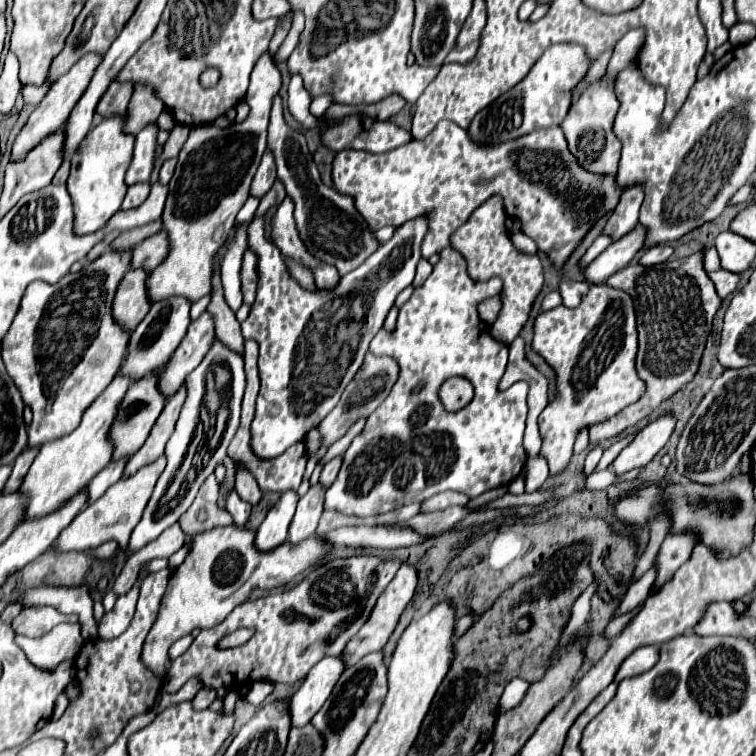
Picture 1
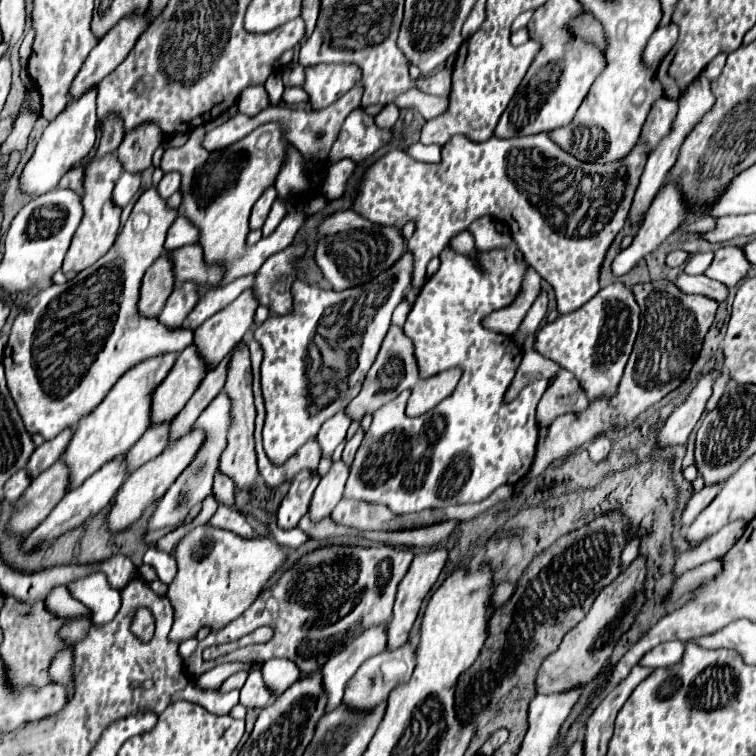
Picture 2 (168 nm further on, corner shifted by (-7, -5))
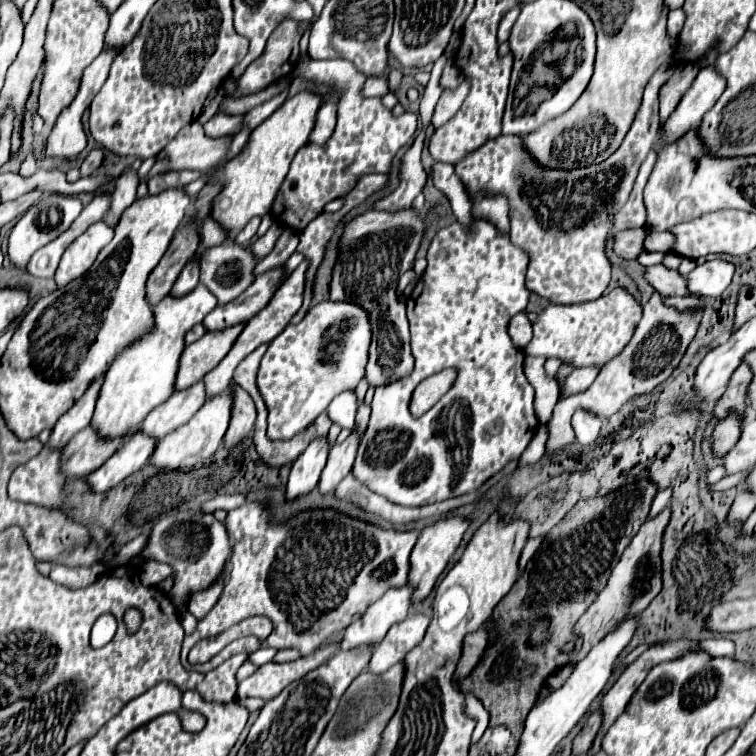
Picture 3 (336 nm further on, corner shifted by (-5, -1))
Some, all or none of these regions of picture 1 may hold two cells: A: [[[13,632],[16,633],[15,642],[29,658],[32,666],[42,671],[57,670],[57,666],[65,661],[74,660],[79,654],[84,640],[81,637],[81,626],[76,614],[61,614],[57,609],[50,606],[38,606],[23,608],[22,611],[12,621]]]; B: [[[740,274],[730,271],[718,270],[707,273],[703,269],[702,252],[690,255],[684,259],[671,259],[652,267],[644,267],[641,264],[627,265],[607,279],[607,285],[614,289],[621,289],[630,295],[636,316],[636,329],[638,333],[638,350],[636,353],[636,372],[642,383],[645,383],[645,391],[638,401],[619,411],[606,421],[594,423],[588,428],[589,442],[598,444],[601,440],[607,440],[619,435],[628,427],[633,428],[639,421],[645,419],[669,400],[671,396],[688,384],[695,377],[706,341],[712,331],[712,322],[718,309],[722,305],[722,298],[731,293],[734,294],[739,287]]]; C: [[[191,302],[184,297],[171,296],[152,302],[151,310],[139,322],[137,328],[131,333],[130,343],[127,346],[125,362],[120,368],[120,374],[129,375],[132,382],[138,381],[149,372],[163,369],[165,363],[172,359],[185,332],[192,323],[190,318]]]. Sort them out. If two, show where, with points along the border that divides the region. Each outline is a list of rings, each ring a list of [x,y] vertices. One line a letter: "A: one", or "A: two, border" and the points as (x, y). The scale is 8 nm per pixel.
A: two, border (77, 622), (61, 621), (45, 634), (38, 637), (22, 634), (16, 635)
B: two, border (708, 273), (708, 278), (713, 283), (715, 292), (721, 298)
C: one

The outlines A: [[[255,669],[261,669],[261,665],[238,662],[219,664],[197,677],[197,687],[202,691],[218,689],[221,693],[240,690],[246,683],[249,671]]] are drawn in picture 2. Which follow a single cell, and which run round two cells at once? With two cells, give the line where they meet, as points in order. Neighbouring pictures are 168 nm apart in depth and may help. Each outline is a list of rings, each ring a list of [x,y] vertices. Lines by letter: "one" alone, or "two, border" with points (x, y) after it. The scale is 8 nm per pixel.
A: two, border (248, 672), (245, 670), (236, 671), (216, 688)

